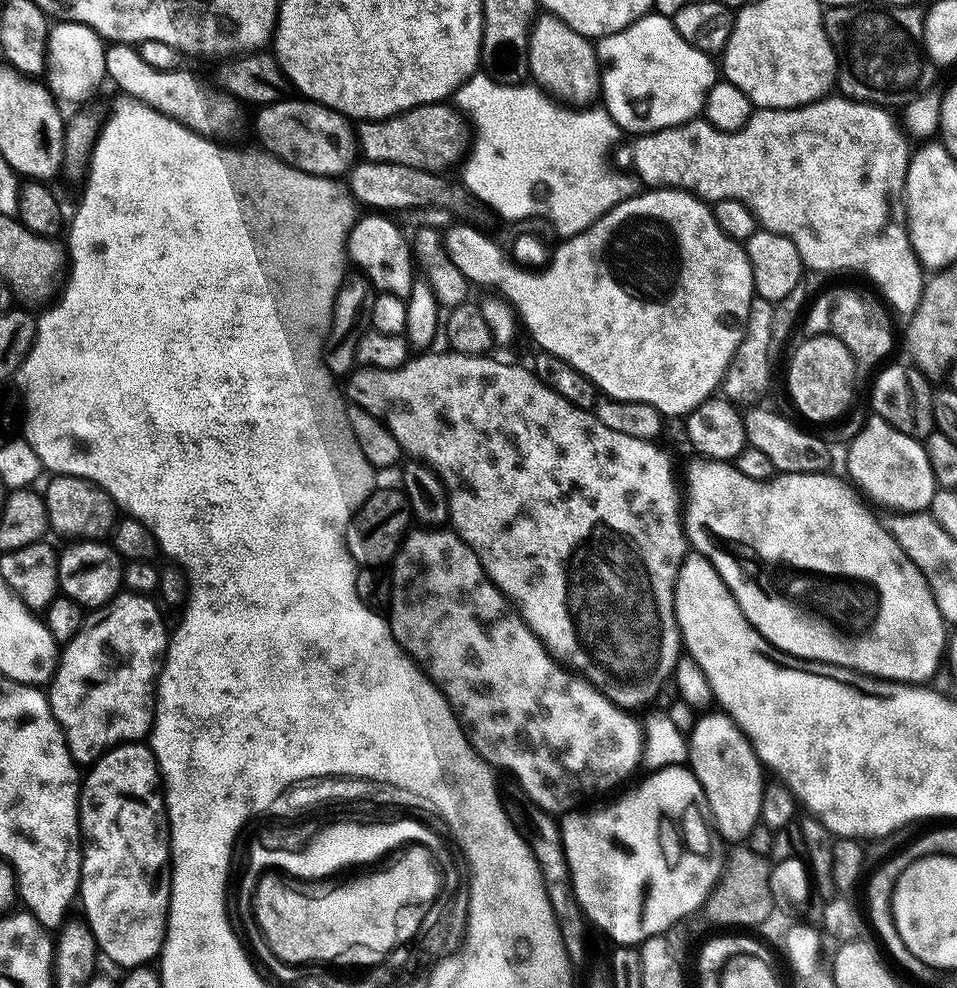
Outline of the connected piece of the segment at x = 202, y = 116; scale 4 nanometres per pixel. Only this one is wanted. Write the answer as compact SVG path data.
M112 42L105 47L106 77L124 91L125 97L150 106L198 132L220 138L236 120L237 101L223 90L207 88L194 73L184 71L154 70L154 66L142 62L139 51L130 44Z

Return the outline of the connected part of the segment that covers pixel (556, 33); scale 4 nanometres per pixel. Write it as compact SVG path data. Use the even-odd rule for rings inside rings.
M551 14L535 17L532 33L528 35L528 71L531 79L541 89L547 90L558 100L582 106L597 99L601 91L602 65L596 55L593 41L578 34L566 22Z

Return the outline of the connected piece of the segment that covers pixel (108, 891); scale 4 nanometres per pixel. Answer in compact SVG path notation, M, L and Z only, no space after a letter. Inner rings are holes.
M144 742L117 744L109 748L99 760L95 761L83 773L80 786L80 831L82 833L82 855L80 858L80 890L78 893L79 907L84 907L83 919L88 929L94 934L97 949L108 960L121 964L121 969L139 968L155 961L164 947L164 936L168 932L168 903L172 893L170 883L170 841L168 839L168 814L164 811L164 790L160 778L160 768L156 765L156 755L151 747Z

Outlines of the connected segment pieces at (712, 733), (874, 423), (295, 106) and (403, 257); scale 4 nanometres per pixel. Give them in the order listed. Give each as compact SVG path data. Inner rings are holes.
M712 711L697 715L691 732L687 733L688 764L702 786L704 804L719 839L744 842L750 830L760 823L766 772L744 731L730 719L727 712Z
M875 414L869 415L869 420L857 430L856 437L848 444L848 472L852 475L851 483L857 489L860 487L862 491L885 500L889 509L897 512L928 510L937 492L936 479L930 470L923 443L902 434Z
M286 98L263 105L257 112L256 132L263 149L286 161L292 168L315 176L343 175L356 158L355 133L351 123L336 111L303 98Z
M364 214L353 224L348 231L348 243L346 245L346 256L364 271L363 279L376 287L377 293L389 292L395 296L407 298L411 294L411 284L414 277L412 262L414 266L414 252L408 249L408 240L404 232L392 220L387 220L384 214Z

